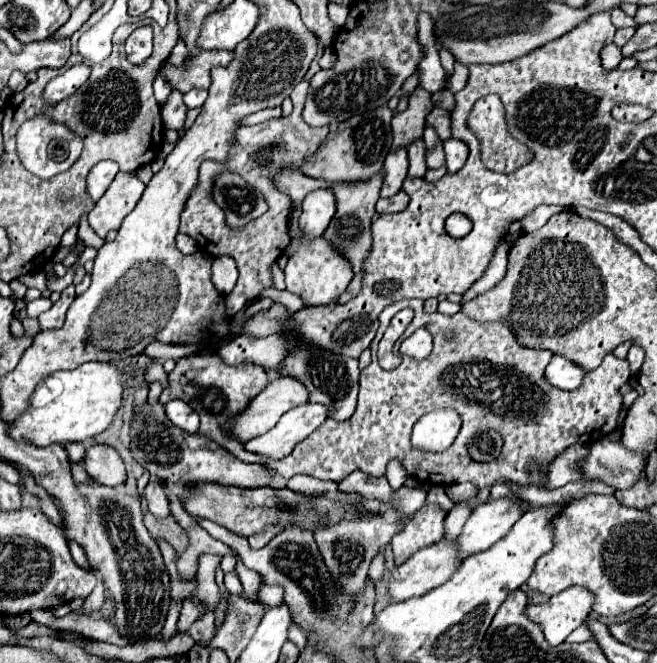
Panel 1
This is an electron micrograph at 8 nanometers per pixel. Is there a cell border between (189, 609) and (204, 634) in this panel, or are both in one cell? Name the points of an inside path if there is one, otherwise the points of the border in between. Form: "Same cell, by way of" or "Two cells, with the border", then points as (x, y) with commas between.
Two cells, with the border (183, 632), (186, 631), (200, 617)

